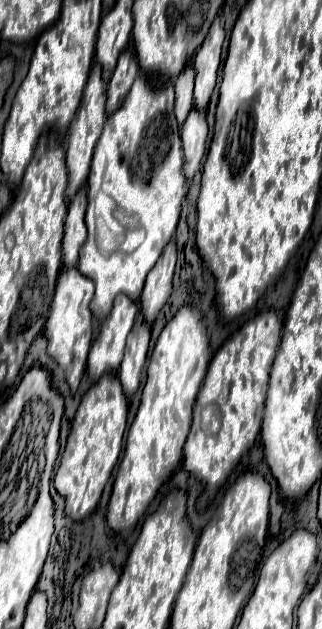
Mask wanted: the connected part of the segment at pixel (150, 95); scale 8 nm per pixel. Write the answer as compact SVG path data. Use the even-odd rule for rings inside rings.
M136 77L120 109L106 117L88 175L85 214L88 236L79 253L78 270L94 281L90 311L96 321L104 321L104 317L108 317L108 309L112 309L112 301L120 293L138 301L148 271L158 261L164 245L172 239L182 199L188 193L182 163L182 143L174 117L172 83L154 87L146 79ZM98 217L116 219L126 229L122 247L116 253L108 255L98 249Z

